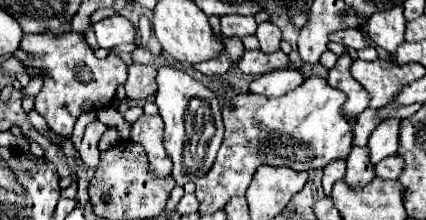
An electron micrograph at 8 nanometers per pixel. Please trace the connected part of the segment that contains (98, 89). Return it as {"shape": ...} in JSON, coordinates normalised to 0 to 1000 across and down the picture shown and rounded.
{"shape":[[[160,145],[146,164],[117,155],[66,155],[52,182],[52,218],[75,236],[85,273],[56,282],[61,300],[103,309],[103,391],[85,436],[85,509],[108,545],[113,582],[141,618],[164,618],[174,555],[202,500],[235,500],[258,482],[272,436],[272,400],[296,373],[296,291],[277,245],[254,245],[235,273],[207,209],[192,155]]]}

